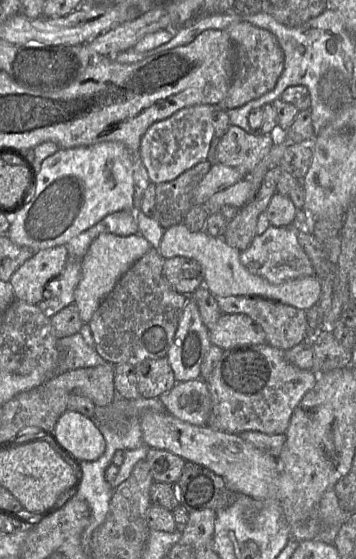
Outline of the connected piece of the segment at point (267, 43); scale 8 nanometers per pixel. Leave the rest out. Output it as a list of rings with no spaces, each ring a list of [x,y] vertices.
[[[240,21],[225,29],[235,50],[235,67],[226,97],[219,103],[225,110],[234,109],[258,99],[271,91],[284,69],[284,52],[276,37],[269,31]]]

